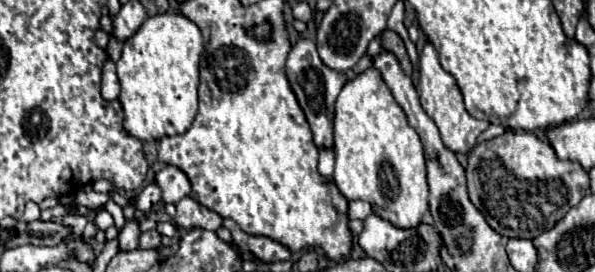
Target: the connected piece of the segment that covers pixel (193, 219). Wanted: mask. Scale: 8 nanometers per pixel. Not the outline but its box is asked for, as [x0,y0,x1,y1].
[175,197,223,231]

